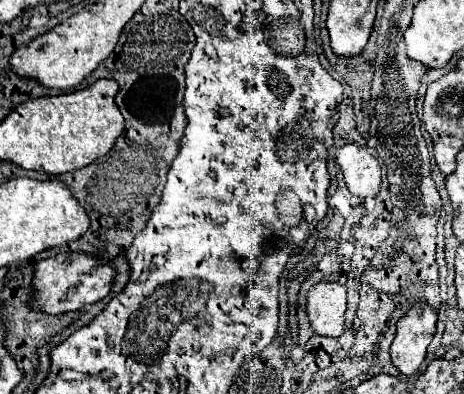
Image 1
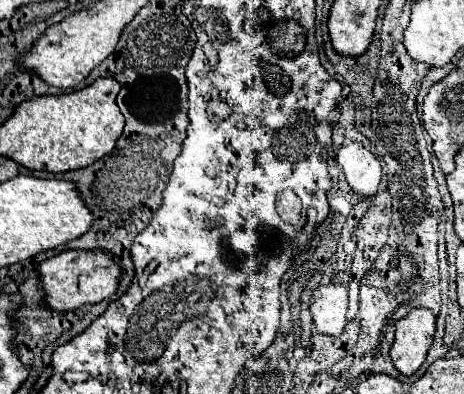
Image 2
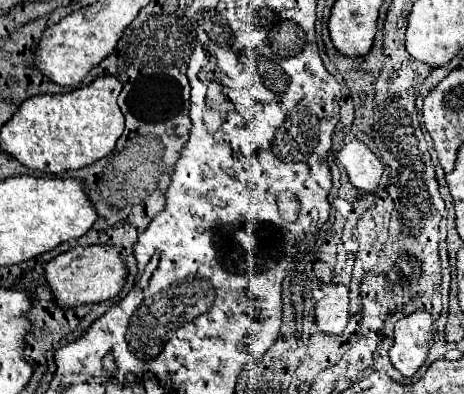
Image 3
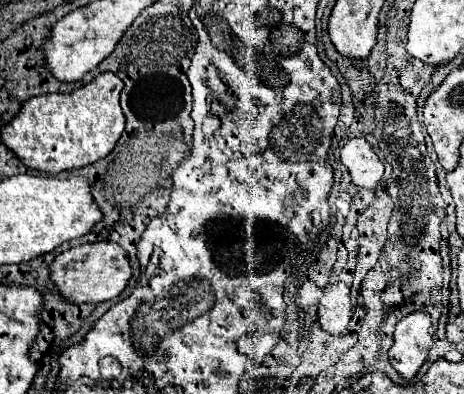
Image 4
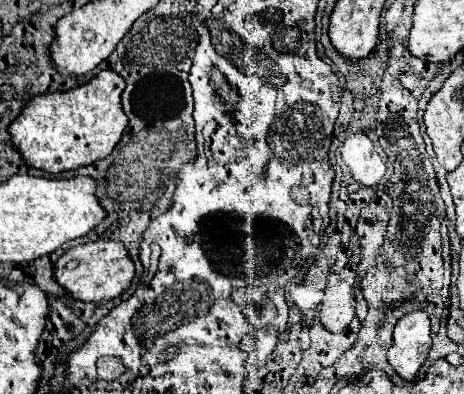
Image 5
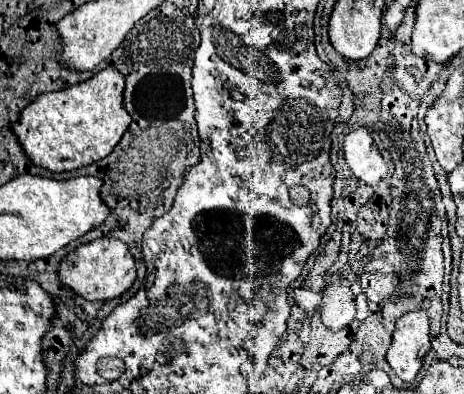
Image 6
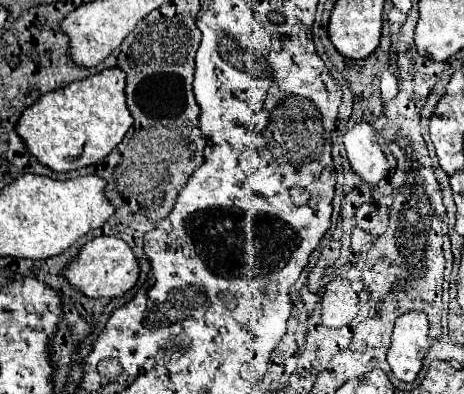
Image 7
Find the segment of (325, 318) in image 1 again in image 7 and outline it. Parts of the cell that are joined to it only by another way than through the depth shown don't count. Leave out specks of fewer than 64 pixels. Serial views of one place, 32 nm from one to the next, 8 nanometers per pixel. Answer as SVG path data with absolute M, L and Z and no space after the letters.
M332 280L322 294L322 322L328 328L342 328L358 314L358 294L352 290L350 280Z

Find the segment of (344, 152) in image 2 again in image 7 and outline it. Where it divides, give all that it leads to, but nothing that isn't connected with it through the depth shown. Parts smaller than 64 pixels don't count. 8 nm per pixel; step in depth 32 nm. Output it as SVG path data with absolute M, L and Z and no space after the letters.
M360 122L344 134L344 148L350 168L368 184L378 184L390 172L386 156L374 134L372 124L368 122Z

